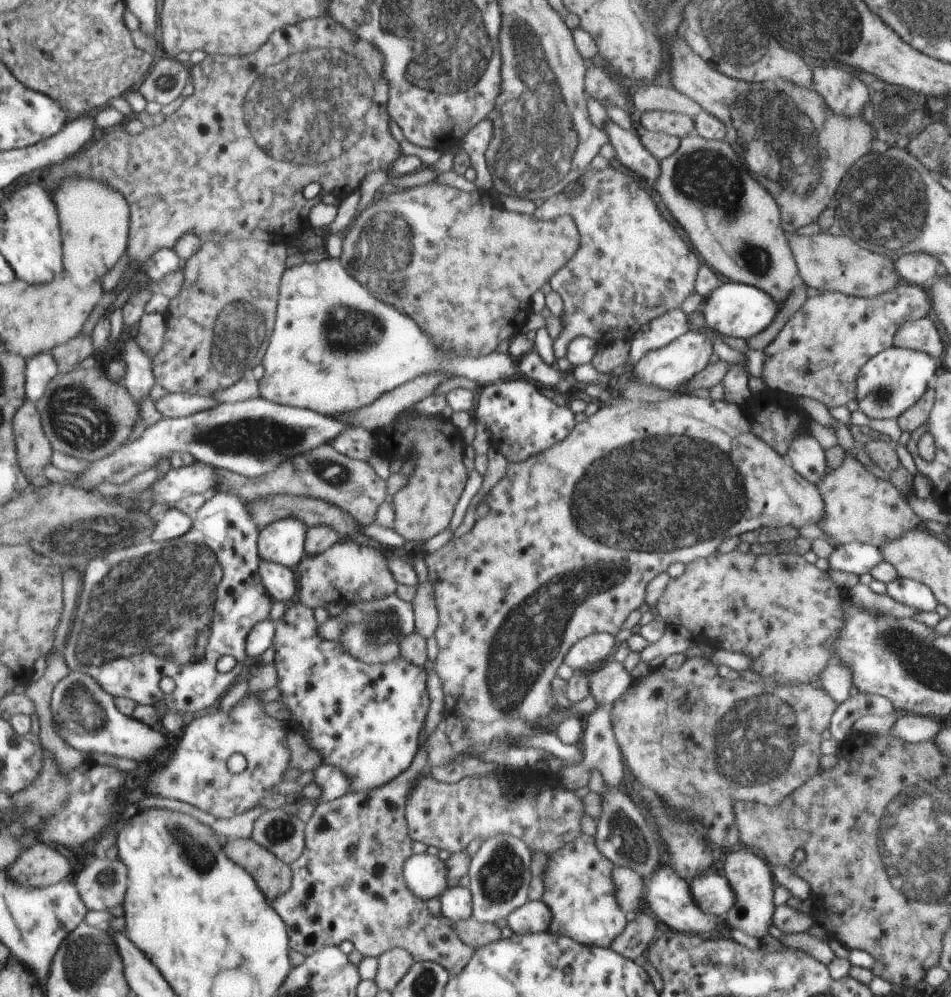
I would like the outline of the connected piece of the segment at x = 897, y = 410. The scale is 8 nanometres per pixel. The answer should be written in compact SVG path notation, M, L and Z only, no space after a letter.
M892 344L869 359L859 371L858 395L855 398L858 410L869 419L896 419L923 396L933 372L935 372L935 362L927 353L895 347Z

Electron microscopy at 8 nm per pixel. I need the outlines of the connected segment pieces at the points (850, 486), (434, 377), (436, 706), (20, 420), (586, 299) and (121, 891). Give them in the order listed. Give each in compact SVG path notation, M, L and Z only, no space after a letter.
M790 396L797 405L806 412L809 419L833 430L836 442L844 449L844 457L837 468L827 472L817 485L825 502L825 514L819 522L821 529L833 542L844 545L850 542L865 543L879 548L884 542L901 538L907 530L915 530L921 526L921 520L913 514L904 496L887 479L875 478L867 472L854 455L857 444L848 430L848 425L839 424L831 418L828 408L819 400L809 397Z
M441 372L415 376L415 379L400 384L393 390L379 396L375 403L355 408L355 411L345 412L345 414L333 416L333 418L339 422L345 422L347 426L371 431L377 426L391 423L397 414L407 411L412 404L417 404L426 396L433 394L435 388L445 380L447 380L447 376Z
M433 666L426 671L426 682L426 688L431 688L431 716L427 716L427 724L425 724L425 728L423 728L423 737L425 737L425 741L421 746L419 746L419 756L415 756L415 764L411 764L411 768L407 768L407 770L402 772L401 775L395 776L390 783L384 784L382 787L375 788L374 791L365 792L365 794L361 794L361 792L349 792L341 798L332 800L331 802L316 804L312 817L306 823L305 852L301 855L301 858L298 858L291 865L294 873L292 889L287 892L287 894L280 893L275 900L271 901L275 910L279 913L279 916L283 918L283 922L287 924L287 930L289 930L289 945L291 945L292 949L302 952L306 957L314 955L315 952L322 948L339 946L341 942L348 940L362 957L373 957L377 959L378 956L385 954L385 952L389 951L390 948L402 948L405 952L410 952L414 962L436 962L439 966L442 966L445 969L445 972L447 972L450 977L458 975L459 972L465 970L466 964L469 963L470 959L474 956L474 949L472 949L470 945L463 944L463 941L459 940L458 936L455 936L455 932L453 932L447 924L443 924L443 921L439 920L439 917L436 917L434 914L429 914L429 912L425 910L423 900L419 900L415 894L411 894L411 892L405 888L405 883L403 882L402 877L403 863L407 856L411 856L411 836L409 833L409 826L405 826L405 820L403 820L403 804L405 804L405 796L407 796L409 786L411 786L411 782L415 780L415 776L419 774L421 777L427 773L428 759L425 744L427 744L427 738L433 734L433 731L436 728L442 727L443 720L445 719L445 694L442 692L442 683L439 680L438 673L435 672Z
M26 398L13 418L16 447L20 466L27 478L43 476L43 470L52 464L53 445L43 426L36 403Z
M615 168L587 170L579 177L581 192L571 200L561 193L551 196L539 207L535 207L533 217L537 220L551 220L567 214L575 221L579 235L578 250L555 275L551 276L549 286L562 300L560 322L562 329L552 341L553 356L563 359L569 342L578 336L594 340L598 345L608 345L615 341L629 340L633 333L650 320L661 316L667 310L680 308L687 294L693 292L699 260L687 246L687 242L675 232L675 228L661 218L649 192L639 186L635 176L627 176Z
M91 858L74 881L88 910L109 910L123 904L129 888L129 868L120 858Z

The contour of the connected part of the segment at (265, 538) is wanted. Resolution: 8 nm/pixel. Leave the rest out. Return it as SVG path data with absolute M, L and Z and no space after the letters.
M285 518L267 525L260 531L258 542L262 560L296 569L306 556L308 530L299 518Z

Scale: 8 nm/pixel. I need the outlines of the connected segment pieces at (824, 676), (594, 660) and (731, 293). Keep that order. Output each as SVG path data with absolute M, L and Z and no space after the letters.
M832 658L824 671L819 674L817 685L825 689L826 693L839 704L849 697L849 688L852 685L851 672L845 664Z
M593 633L584 636L570 648L563 664L569 666L574 672L593 670L611 659L617 644L614 636L607 633Z
M733 281L720 283L703 299L704 326L720 335L733 336L741 340L744 338L745 341L757 332L765 330L778 311L777 304L771 300L771 296L767 296L766 292L761 292L754 286Z

